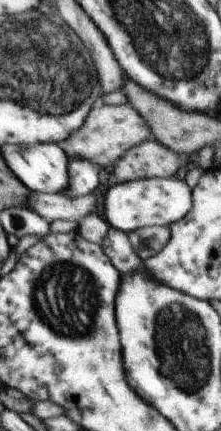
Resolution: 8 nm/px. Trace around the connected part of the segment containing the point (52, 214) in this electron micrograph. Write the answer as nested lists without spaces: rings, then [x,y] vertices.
[[[30,192],[26,207],[49,223],[53,220],[74,220],[79,223],[84,216],[96,211],[96,198],[93,194],[70,198],[64,193]]]

